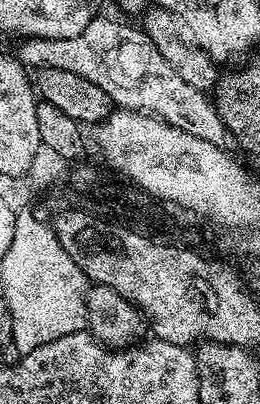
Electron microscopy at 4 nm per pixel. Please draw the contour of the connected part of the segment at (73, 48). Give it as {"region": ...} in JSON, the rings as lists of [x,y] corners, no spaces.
{"region":[[[104,18],[92,19],[78,37],[23,40],[19,44],[18,58],[28,69],[54,67],[80,75],[98,85],[98,89],[102,89],[117,108],[147,111],[184,133],[202,137],[202,141],[210,141],[210,145],[215,147],[227,148],[230,136],[222,117],[218,117],[215,102],[194,85],[186,85],[186,81],[170,69],[166,57],[158,53],[154,41],[150,41],[143,29]]]}

